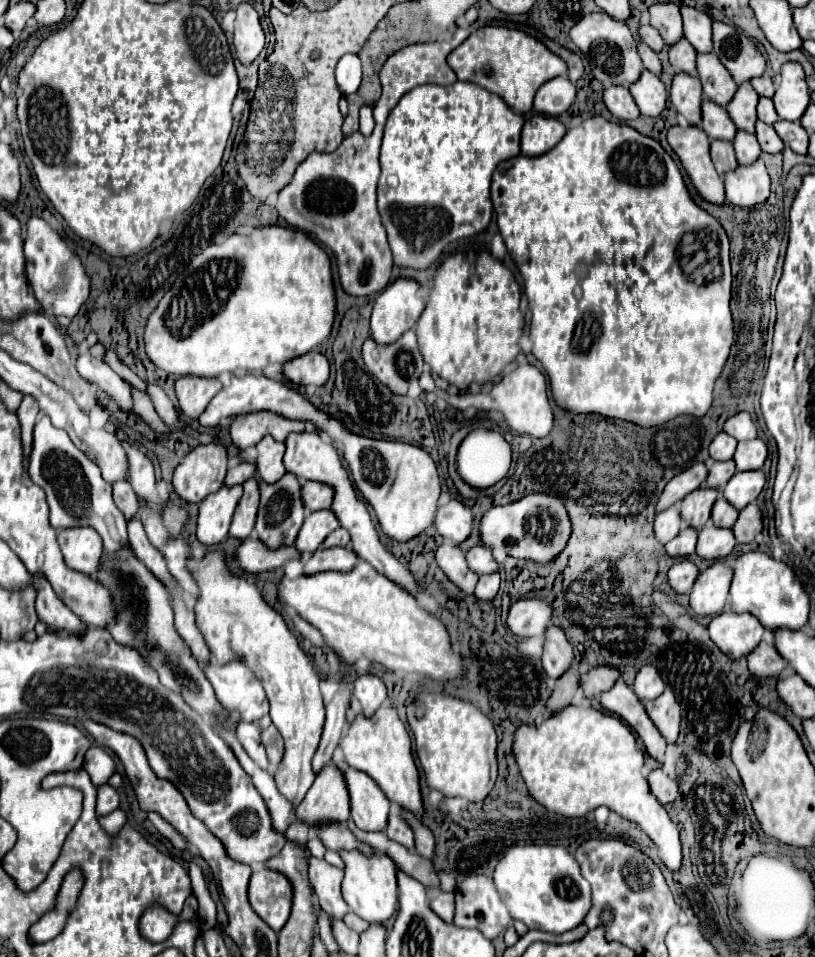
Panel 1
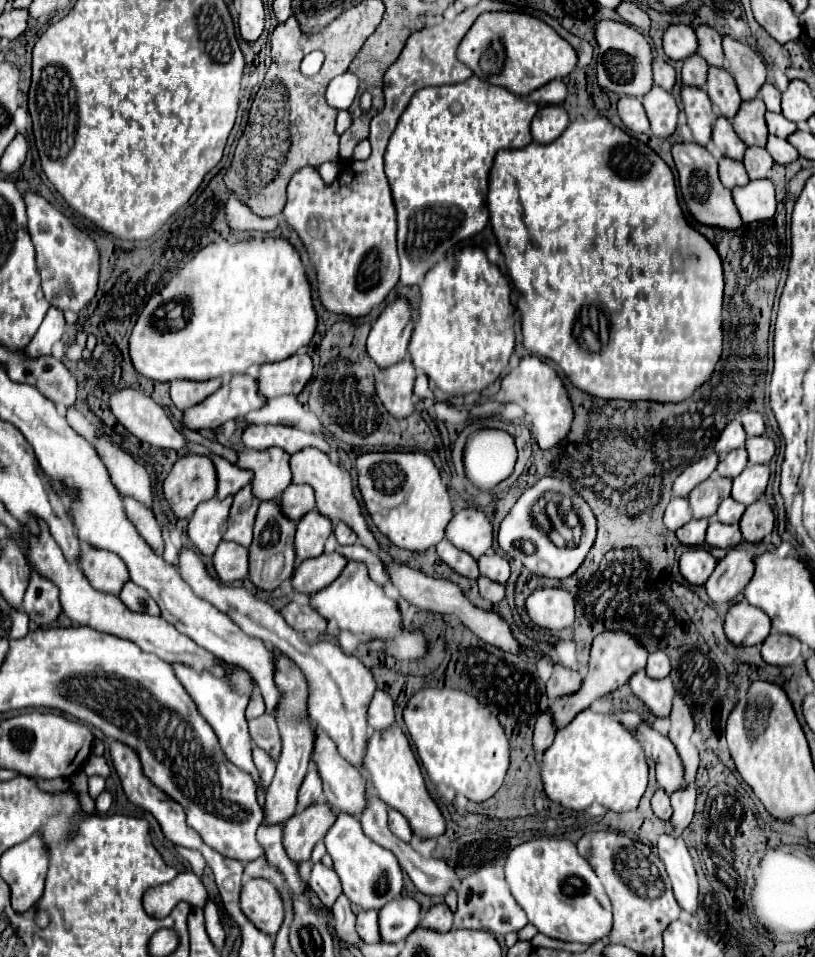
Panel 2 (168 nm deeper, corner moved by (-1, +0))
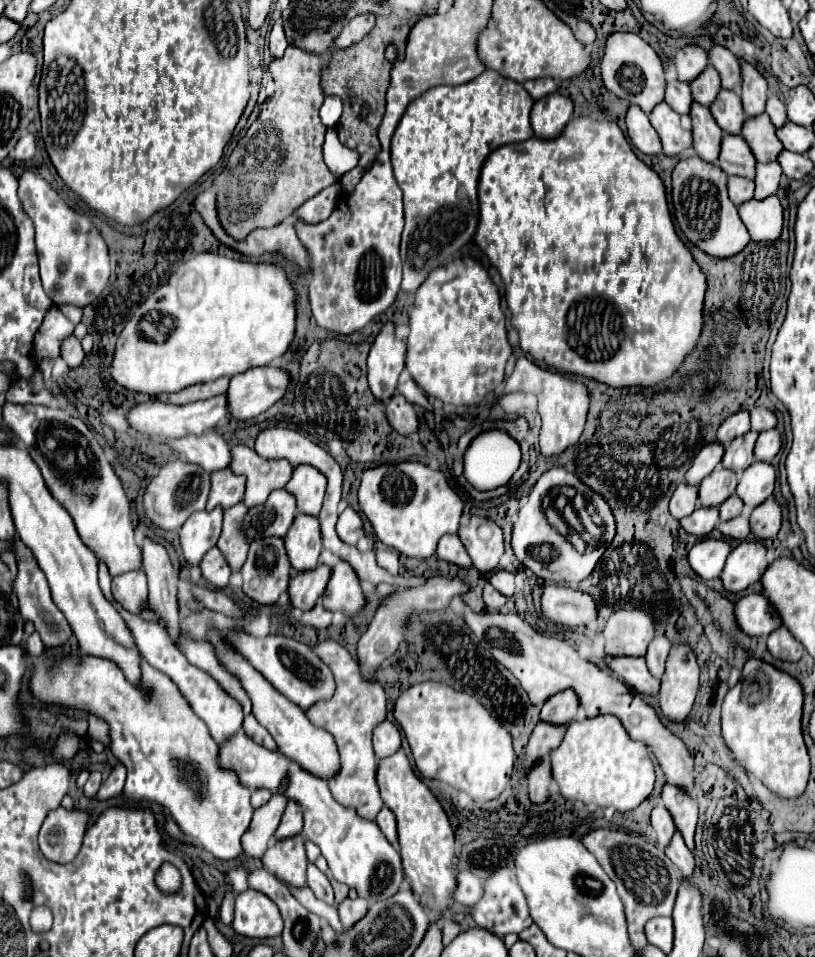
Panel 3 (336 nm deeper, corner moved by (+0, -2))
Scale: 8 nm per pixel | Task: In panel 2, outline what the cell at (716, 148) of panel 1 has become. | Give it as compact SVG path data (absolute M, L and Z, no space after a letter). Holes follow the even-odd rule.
M729 158L719 160L719 178L725 184L725 188L729 188L729 190L733 190L735 186L745 186L749 182L743 162L729 160Z

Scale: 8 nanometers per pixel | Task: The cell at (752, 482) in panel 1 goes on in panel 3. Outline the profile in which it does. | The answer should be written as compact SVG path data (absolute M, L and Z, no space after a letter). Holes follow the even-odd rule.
M754 462L742 472L736 494L746 504L746 508L760 506L772 492L776 484L776 472L766 462Z

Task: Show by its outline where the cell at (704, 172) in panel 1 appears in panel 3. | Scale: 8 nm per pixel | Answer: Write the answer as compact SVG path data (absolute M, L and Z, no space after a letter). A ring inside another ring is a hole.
M698 156L678 160L672 172L672 204L680 230L700 250L720 258L738 254L750 240L750 234L742 224L736 206L726 194L726 178L728 176L724 170L720 170L720 166L704 162Z

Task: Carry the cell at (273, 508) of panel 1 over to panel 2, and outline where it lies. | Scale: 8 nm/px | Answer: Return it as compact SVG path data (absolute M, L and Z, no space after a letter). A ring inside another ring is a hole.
M261 502L257 520L255 520L255 532L253 542L249 546L249 580L259 590L275 590L281 582L291 578L293 566L295 566L295 550L293 550L293 536L295 536L295 522L285 518L281 514L279 502Z

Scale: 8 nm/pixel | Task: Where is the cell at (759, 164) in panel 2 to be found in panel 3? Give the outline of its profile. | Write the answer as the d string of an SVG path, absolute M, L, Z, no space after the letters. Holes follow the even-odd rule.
M766 162L766 164L756 164L756 192L754 198L766 198L768 194L776 194L778 182L780 182L782 168L778 162Z

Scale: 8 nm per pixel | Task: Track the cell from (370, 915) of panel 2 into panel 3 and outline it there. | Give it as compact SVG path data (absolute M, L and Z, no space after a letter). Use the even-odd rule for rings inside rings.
M348 898L348 900L344 900L344 902L338 906L340 920L342 920L344 928L346 928L346 930L354 928L354 926L366 916L368 908L370 908L370 904L368 904L368 900L364 900L364 898L356 898L356 900L350 900L350 898Z

